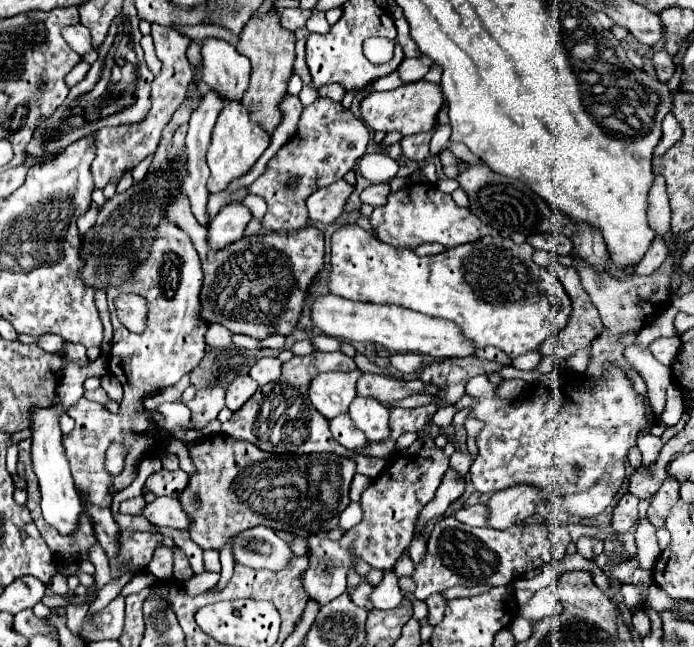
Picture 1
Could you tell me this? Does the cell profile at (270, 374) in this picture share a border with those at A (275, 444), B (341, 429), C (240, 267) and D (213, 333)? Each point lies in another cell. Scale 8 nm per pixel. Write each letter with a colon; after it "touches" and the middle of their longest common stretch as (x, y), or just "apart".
A: touches (274, 380)
B: apart
C: apart
D: apart

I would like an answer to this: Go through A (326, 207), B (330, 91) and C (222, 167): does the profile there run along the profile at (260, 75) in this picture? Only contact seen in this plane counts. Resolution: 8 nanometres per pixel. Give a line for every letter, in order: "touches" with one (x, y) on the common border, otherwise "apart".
A: apart
B: apart
C: touches (253, 121)

